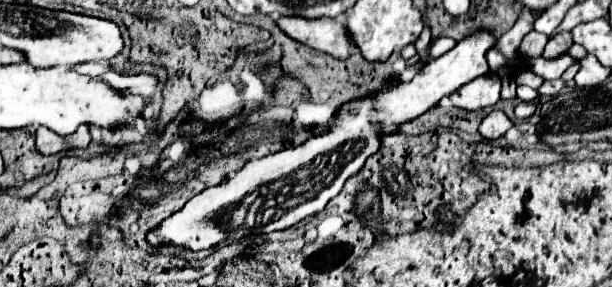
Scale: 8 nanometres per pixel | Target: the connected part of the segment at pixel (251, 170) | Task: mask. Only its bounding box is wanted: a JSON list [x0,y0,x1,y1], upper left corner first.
[147,31,497,251]

